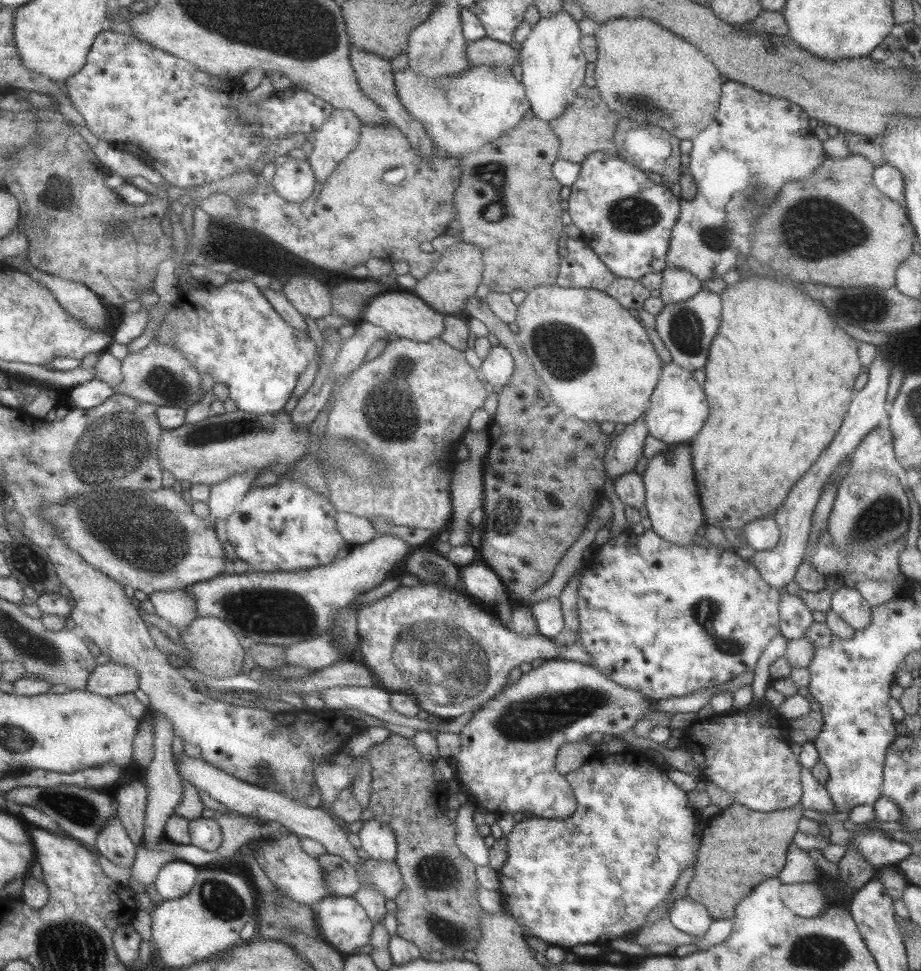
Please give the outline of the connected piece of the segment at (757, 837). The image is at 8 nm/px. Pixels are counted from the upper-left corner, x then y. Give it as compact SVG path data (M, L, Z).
M733 803L723 808L717 816L704 821L700 847L696 852L694 873L687 883L685 896L707 908L714 920L732 919L736 904L746 897L756 884L767 877L777 875L783 868L786 861L786 847L798 832L797 822L802 817L802 810L800 803L789 808L771 810L771 812L759 812Z

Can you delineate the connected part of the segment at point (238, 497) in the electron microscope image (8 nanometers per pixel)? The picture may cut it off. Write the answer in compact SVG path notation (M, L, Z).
M250 468L243 474L235 474L211 486L209 499L206 502L209 508L206 521L213 525L215 518L225 520L250 490L249 485L260 469Z

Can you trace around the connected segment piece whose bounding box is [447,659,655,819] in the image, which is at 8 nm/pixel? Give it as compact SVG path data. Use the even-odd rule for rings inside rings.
M563 659L537 662L528 673L523 673L473 714L458 733L460 750L457 757L447 759L447 762L457 783L473 794L470 803L475 806L496 814L528 812L529 816L564 819L574 813L576 800L565 777L554 769L554 758L560 753L561 746L586 740L593 733L614 738L622 736L643 714L651 711L651 702L655 701L631 687L613 682L593 665Z

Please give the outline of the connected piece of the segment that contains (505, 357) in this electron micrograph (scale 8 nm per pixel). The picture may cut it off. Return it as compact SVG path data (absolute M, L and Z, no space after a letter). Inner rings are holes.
M499 344L489 350L489 355L480 365L482 380L487 381L496 390L508 383L513 371L514 362L511 354Z

